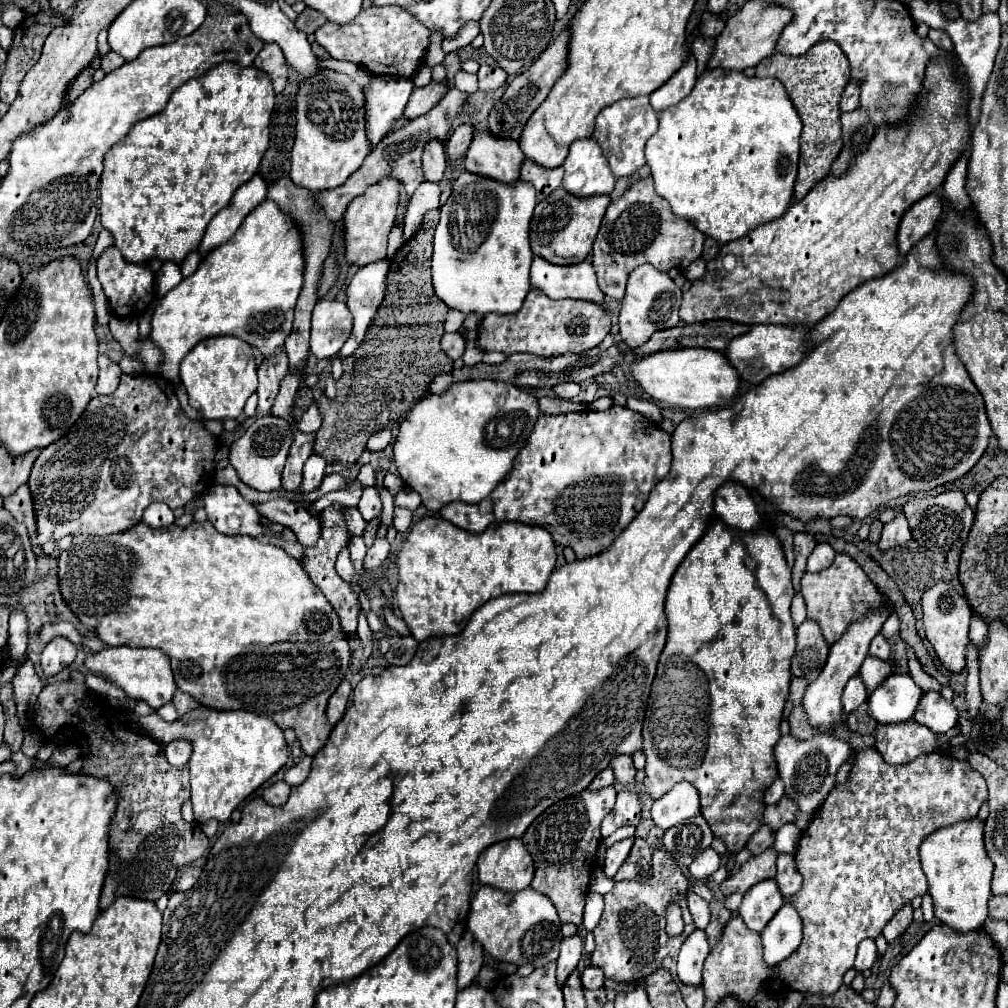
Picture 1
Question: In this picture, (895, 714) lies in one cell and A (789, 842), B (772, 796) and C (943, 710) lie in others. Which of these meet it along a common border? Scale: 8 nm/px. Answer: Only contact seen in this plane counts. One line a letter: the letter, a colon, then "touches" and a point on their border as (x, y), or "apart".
A: apart
B: apart
C: touches (917, 705)

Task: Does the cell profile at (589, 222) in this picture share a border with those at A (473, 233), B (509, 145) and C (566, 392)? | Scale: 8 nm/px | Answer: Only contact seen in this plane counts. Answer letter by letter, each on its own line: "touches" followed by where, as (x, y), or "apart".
A: touches (529, 229)
B: apart
C: apart

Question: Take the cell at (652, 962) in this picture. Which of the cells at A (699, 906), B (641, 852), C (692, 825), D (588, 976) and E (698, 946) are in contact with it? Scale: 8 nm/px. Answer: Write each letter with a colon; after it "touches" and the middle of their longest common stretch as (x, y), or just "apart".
A: touches (688, 907)
B: touches (640, 881)
C: touches (672, 857)
D: touches (599, 967)
E: touches (679, 951)

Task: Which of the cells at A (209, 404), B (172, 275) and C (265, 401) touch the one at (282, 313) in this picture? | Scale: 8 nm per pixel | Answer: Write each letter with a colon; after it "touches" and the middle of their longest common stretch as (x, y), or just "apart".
A: touches (209, 338)
B: touches (171, 288)
C: touches (274, 356)

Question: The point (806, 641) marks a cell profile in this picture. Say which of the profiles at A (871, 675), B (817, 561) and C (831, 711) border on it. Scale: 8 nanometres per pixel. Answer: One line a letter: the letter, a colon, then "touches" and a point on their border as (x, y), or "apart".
A: apart
B: apart
C: touches (823, 666)

